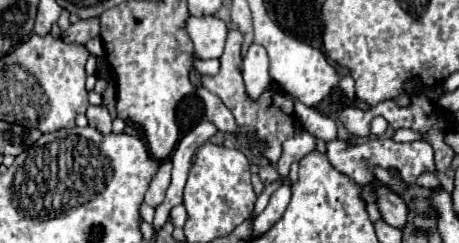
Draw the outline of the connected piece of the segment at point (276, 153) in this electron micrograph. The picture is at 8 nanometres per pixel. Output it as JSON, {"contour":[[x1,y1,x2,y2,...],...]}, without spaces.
{"contour":[[228,30,228,38,226,38,226,48,224,54,220,56,220,72,216,76,202,76,202,86,208,88,212,94,220,96,224,100,224,104,232,110,234,120,238,124,238,132,236,132,236,140,244,146,244,148,252,148,252,140,256,138,258,142,262,142,262,156,266,160,270,160,270,164,276,164,282,156,282,144,288,138,294,138,300,134,298,128,298,120,294,114,294,98,280,90,276,86,276,82,270,82,268,88,262,92,262,96,258,100,248,98,246,88,238,64,241,63,241,47,243,44,243,36,240,30]]}

